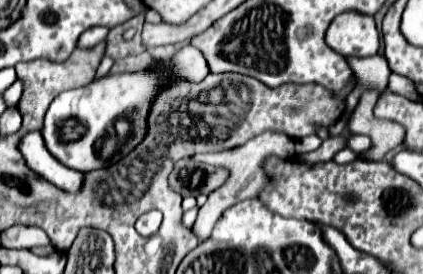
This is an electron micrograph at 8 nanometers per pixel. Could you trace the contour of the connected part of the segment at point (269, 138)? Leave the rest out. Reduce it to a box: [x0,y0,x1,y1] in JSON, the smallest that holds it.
[193,131,295,241]

